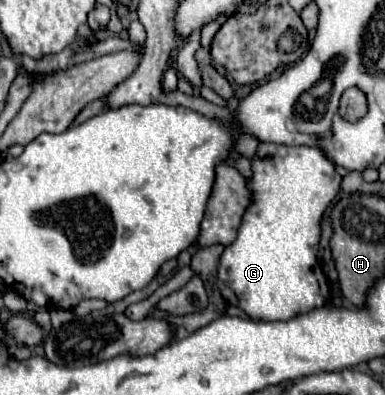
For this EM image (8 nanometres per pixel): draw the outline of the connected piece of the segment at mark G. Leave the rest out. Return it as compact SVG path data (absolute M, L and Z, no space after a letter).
M259 142L255 156L251 158L251 172L253 176L247 178L247 188L251 192L251 202L243 214L241 220L241 228L239 234L235 238L235 242L231 246L225 246L225 252L221 256L221 264L219 264L219 278L217 278L217 286L221 290L221 296L225 298L225 302L229 306L239 306L241 310L247 312L247 316L255 318L255 320L291 320L299 314L307 314L315 308L323 308L325 304L329 304L331 300L331 290L329 290L329 282L317 262L317 252L319 252L319 238L321 238L321 218L327 210L327 206L333 202L333 198L337 196L339 188L341 188L341 176L335 172L335 164L327 158L327 154L323 152L323 148L319 146L277 146L277 144L269 144L269 142Z

